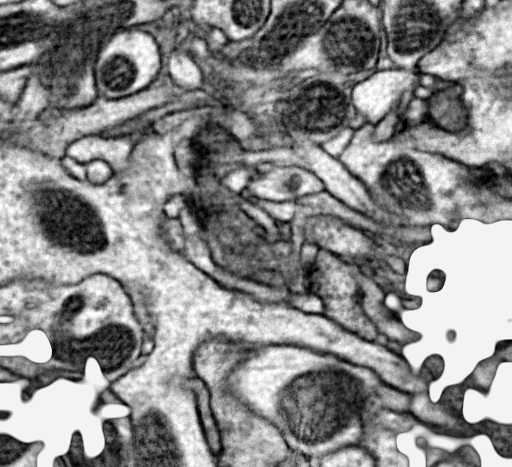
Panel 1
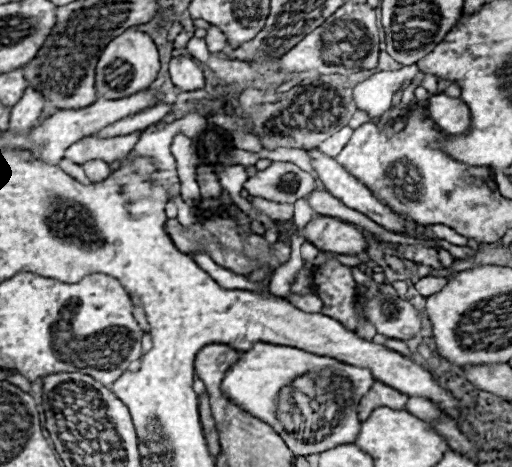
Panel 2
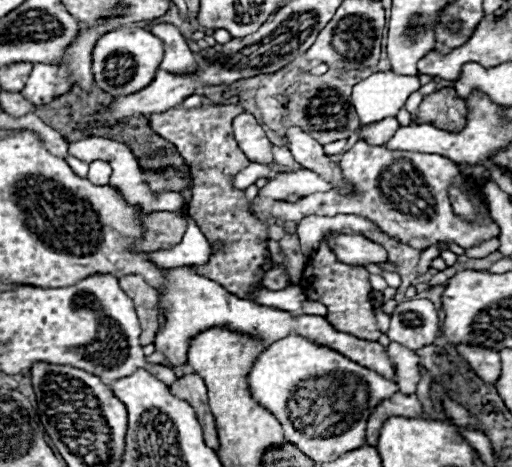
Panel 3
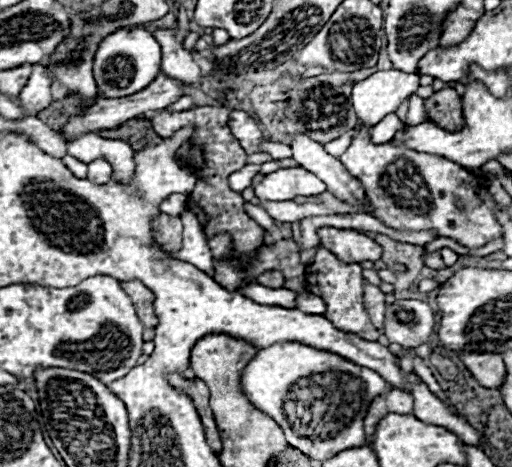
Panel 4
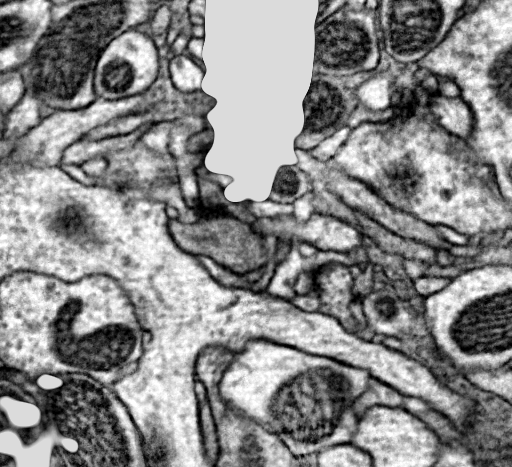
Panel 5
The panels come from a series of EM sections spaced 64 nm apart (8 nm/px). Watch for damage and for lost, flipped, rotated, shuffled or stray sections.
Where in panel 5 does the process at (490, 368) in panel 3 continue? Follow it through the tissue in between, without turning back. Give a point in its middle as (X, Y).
(506, 384)

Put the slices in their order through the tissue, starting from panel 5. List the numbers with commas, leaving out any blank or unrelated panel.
5, 2, 1, 4, 3

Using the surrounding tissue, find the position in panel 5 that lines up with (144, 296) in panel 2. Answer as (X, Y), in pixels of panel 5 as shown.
(144, 296)

